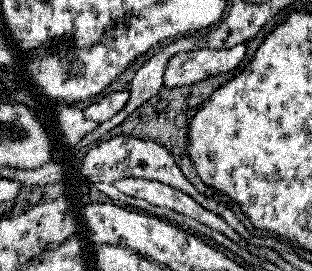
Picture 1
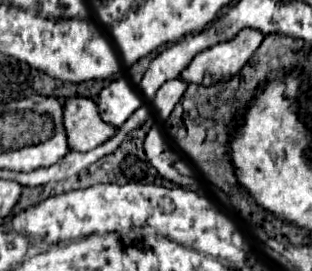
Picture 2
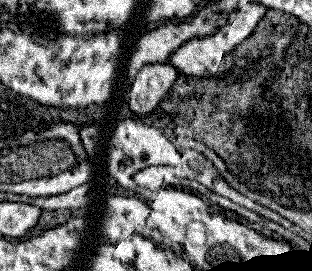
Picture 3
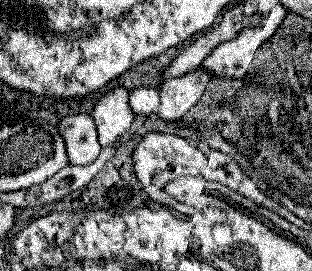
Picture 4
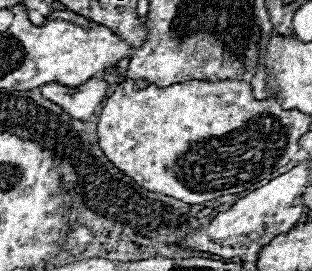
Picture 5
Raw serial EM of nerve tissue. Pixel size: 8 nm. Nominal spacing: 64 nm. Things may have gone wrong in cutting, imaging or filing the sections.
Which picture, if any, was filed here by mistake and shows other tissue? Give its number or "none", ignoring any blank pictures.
5

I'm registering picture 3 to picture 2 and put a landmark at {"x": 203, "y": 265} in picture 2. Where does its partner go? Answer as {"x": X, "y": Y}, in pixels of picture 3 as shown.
{"x": 163, "y": 256}

